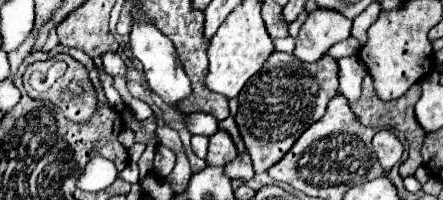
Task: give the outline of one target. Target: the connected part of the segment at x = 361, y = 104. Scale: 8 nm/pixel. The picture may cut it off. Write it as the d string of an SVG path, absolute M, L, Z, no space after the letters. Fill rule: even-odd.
M366 76L362 80L362 96L350 104L350 110L354 112L354 116L358 116L358 122L362 126L372 126L372 128L396 128L398 132L404 132L404 136L408 138L408 144L410 144L410 158L404 162L404 168L400 168L400 176L406 178L410 174L416 172L416 168L422 166L422 156L420 156L420 148L422 148L422 142L424 142L424 136L426 132L422 130L422 126L416 122L414 118L414 104L420 100L422 96L422 90L420 90L420 84L414 84L414 88L410 88L410 92L406 92L406 96L400 96L398 100L390 100L390 102L384 102L376 96L374 92L374 86L372 86L372 78Z

